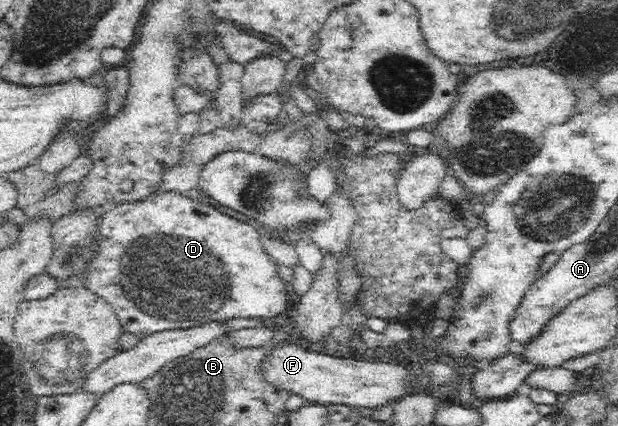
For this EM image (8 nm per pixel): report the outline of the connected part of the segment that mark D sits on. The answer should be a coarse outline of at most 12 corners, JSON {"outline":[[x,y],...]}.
{"outline":[[98,212],[78,284],[143,337],[286,310],[249,223]]}

